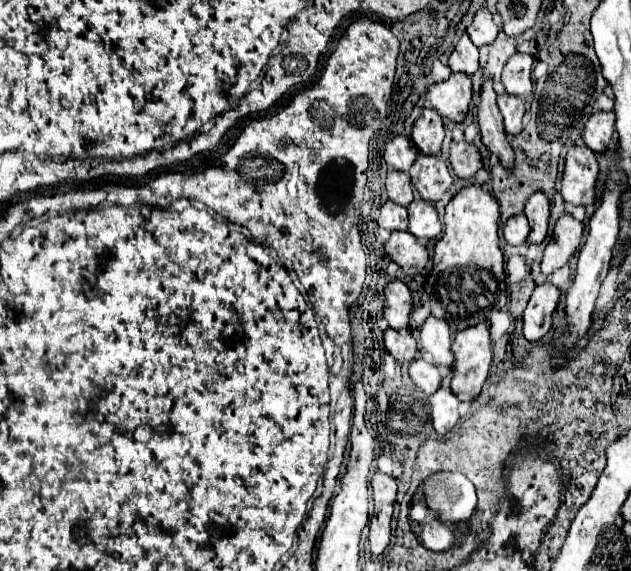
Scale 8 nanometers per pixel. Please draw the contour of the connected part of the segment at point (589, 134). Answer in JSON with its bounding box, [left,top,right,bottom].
[583,111,615,153]

